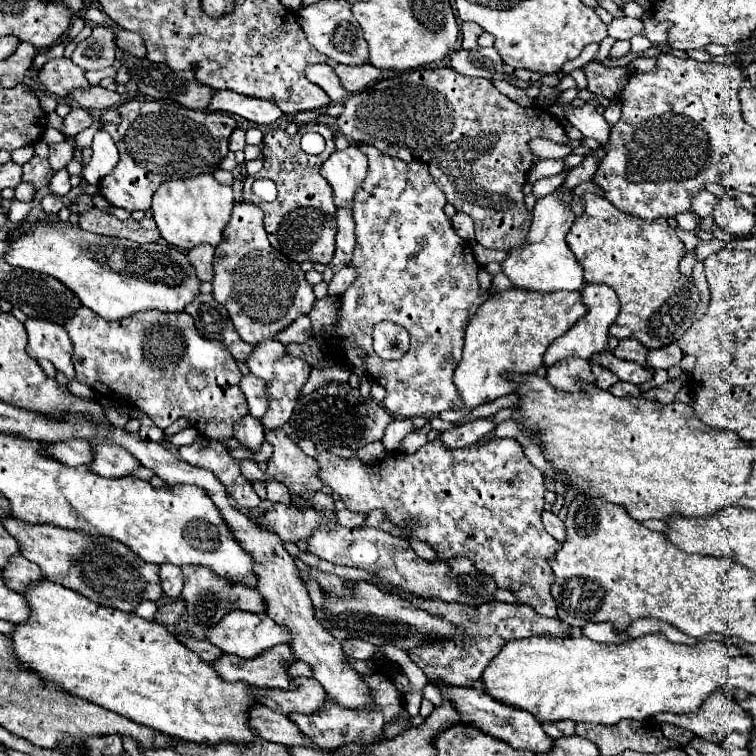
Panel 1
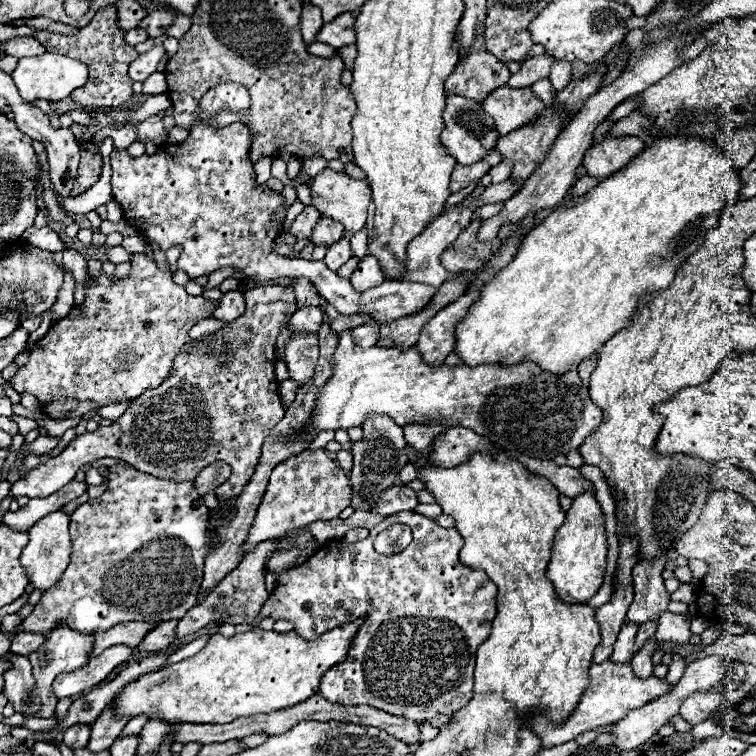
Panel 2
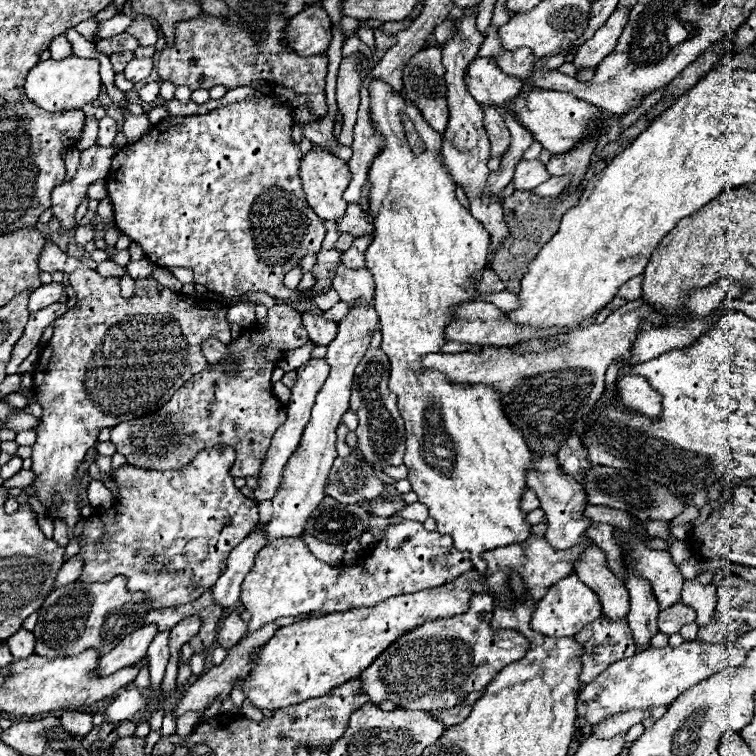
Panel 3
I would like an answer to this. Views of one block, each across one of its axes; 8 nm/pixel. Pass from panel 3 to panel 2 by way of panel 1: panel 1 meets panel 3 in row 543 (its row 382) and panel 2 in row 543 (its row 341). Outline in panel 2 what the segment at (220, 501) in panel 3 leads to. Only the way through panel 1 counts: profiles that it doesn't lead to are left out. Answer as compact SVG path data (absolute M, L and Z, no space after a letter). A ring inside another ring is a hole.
M112 466L108 480L108 490L100 498L82 504L70 516L72 554L62 578L50 592L42 594L32 614L24 618L16 630L2 632L4 636L14 638L20 632L46 636L56 626L68 626L82 634L96 634L120 622L180 620L196 606L204 556L216 540L212 540L208 532L208 508L196 494L194 482L160 480L130 466Z

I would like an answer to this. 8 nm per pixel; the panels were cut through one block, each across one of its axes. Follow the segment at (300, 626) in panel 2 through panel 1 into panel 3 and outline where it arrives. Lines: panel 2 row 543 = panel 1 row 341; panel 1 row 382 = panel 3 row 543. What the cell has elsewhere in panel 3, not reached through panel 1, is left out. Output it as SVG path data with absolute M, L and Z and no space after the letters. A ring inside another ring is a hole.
M402 520L400 524L390 526L386 538L376 544L372 554L346 566L330 566L316 560L300 538L276 538L256 554L254 568L242 582L240 600L252 614L246 634L252 634L262 624L276 618L312 614L316 610L334 614L348 608L378 604L398 594L442 586L472 568L468 552L456 550L450 536L430 532L422 522L414 520Z

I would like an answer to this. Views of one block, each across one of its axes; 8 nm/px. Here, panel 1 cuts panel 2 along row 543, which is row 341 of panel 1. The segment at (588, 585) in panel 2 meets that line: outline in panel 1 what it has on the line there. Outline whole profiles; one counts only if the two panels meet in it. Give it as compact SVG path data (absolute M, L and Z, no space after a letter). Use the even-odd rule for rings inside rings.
M584 284L582 302L588 306L588 312L584 314L584 318L580 322L576 322L576 326L572 326L572 330L568 330L564 336L560 336L548 348L548 354L544 354L544 364L546 366L552 366L558 360L564 360L564 358L570 358L570 356L588 360L592 354L604 352L608 348L608 328L620 312L620 302L618 302L616 292L606 284Z

